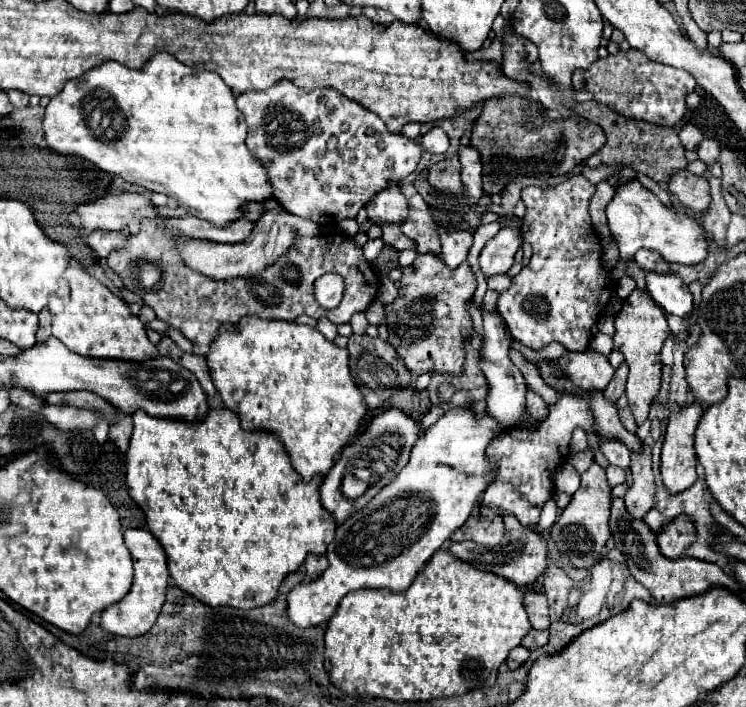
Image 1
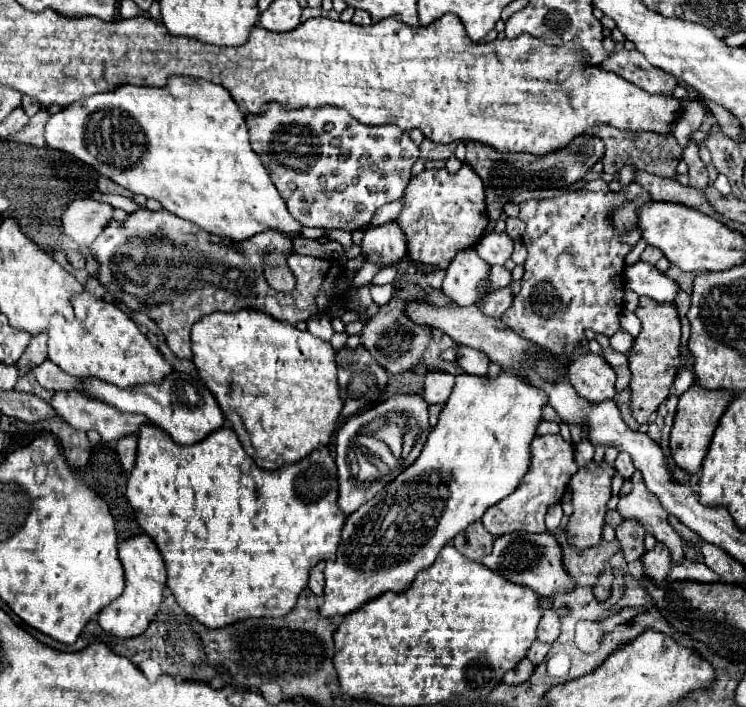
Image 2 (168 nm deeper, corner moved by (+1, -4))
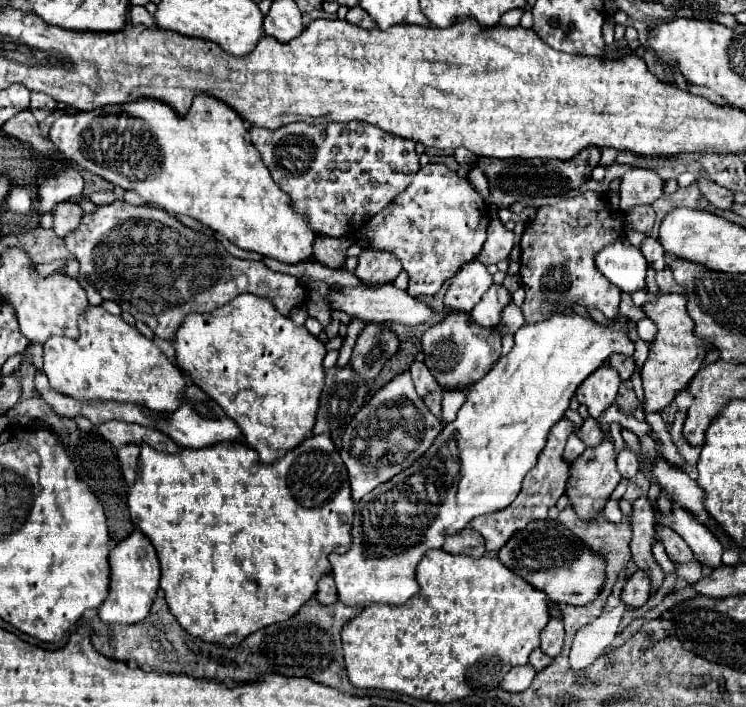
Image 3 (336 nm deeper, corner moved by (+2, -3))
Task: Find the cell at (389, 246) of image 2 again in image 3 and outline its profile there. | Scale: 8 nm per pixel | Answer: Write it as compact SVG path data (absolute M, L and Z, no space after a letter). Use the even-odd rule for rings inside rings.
M363 248L359 256L359 266L355 274L365 284L383 284L393 282L401 272L401 262L387 250L373 250Z

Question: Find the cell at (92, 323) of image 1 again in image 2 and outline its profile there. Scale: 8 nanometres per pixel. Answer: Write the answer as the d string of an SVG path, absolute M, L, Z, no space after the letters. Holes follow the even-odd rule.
M90 293L72 297L74 321L54 315L48 327L48 359L72 377L96 377L116 387L128 389L146 383L160 383L172 373L170 363L162 357L136 323L112 303L96 299Z

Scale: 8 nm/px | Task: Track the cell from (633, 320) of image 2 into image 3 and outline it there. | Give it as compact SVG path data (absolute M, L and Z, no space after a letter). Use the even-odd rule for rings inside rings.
M643 318L643 320L637 322L637 332L639 332L641 340L651 342L653 336L655 336L655 324L653 324L649 318Z

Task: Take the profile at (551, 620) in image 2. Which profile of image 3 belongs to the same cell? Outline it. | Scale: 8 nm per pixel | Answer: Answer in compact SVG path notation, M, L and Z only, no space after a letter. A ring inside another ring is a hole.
M551 618L541 632L541 650L553 658L561 652L561 648L563 648L563 622L559 618Z

